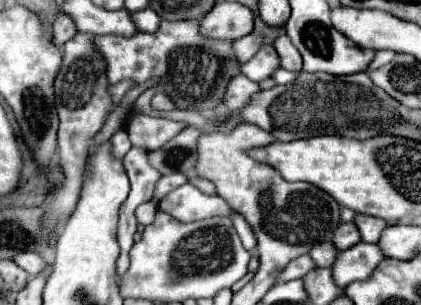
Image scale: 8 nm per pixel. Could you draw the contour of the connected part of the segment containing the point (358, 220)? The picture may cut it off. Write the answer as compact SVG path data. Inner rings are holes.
M356 214L354 224L358 226L358 230L360 230L364 242L378 242L380 236L382 236L382 230L388 226L382 218L364 216L364 214Z

